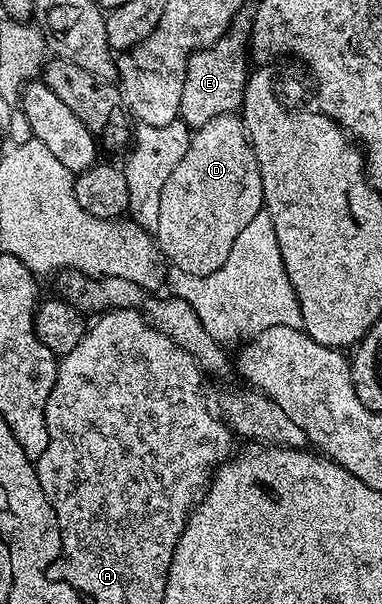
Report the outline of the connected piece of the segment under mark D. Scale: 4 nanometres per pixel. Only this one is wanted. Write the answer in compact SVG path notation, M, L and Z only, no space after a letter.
M229 114L218 118L210 118L203 121L197 128L200 129L195 129L192 132L192 140L188 144L186 154L182 154L182 162L178 162L178 166L174 166L174 174L170 174L170 178L166 178L166 186L162 186L162 206L158 206L158 226L154 230L154 239L165 261L172 268L186 270L186 274L194 274L195 276L209 276L214 274L214 270L218 270L224 265L230 254L230 246L234 246L234 238L238 238L238 233L249 224L250 218L254 218L254 214L262 211L264 191L262 190L262 174L258 170L258 158L254 158L252 143L248 141L244 121L240 119L239 115Z

